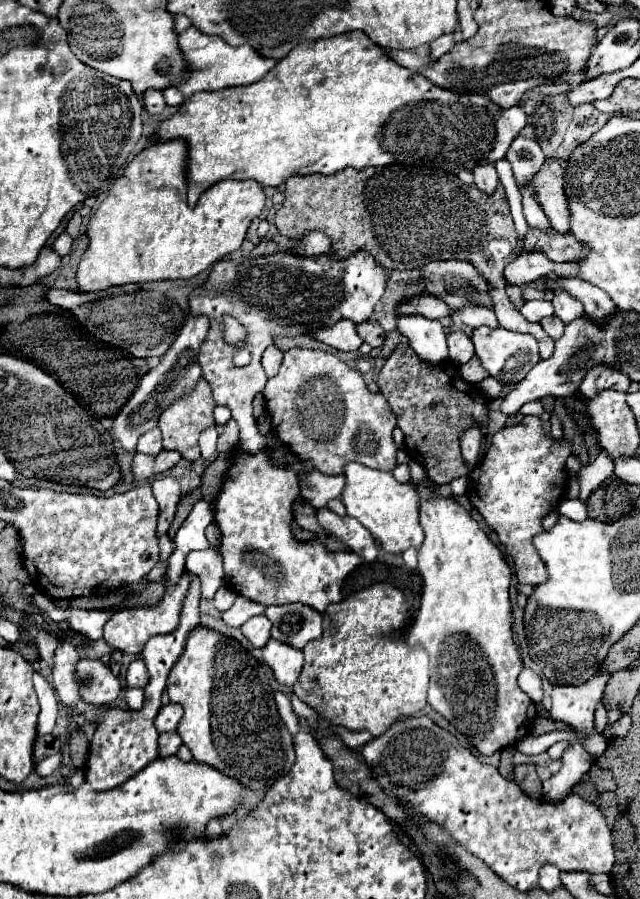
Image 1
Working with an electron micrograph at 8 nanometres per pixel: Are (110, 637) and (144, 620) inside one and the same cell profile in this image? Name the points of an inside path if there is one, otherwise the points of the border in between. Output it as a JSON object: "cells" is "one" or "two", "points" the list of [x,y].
{"cells":"one","points":[[126,637],[131,630]]}

